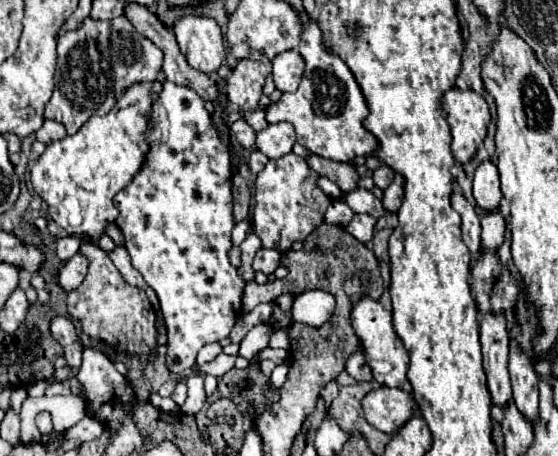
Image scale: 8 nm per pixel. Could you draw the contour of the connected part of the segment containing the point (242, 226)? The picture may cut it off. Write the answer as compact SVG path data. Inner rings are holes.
M243 220L243 222L237 222L237 224L235 224L235 228L233 228L233 236L231 236L233 244L241 244L241 242L245 240L245 236L247 236L249 228L251 228L251 224L249 224L247 220Z

